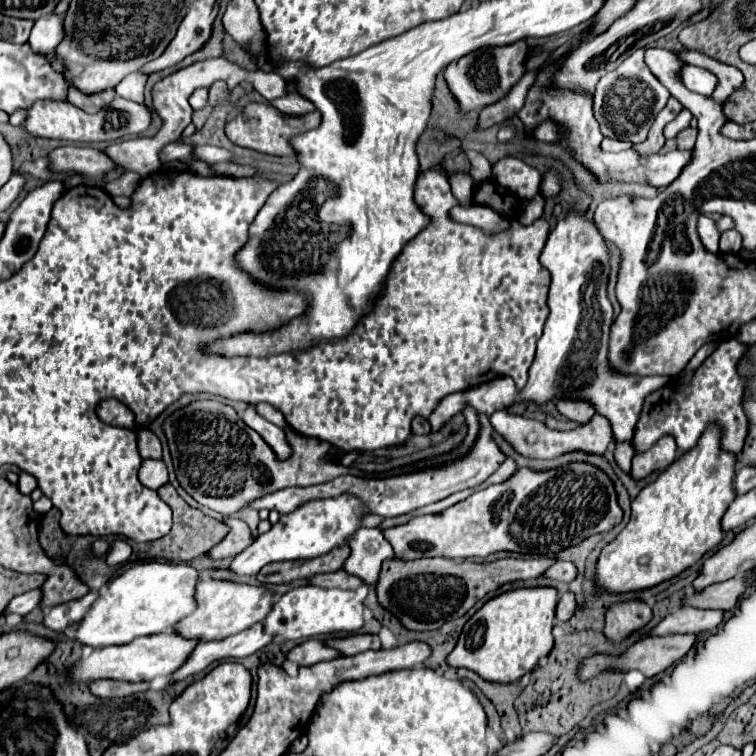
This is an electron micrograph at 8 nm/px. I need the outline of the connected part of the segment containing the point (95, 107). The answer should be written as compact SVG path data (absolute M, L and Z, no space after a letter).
M68 86L68 102L74 104L76 108L82 108L84 112L90 112L90 114L94 114L94 112L110 106L110 102L114 100L114 96L116 96L114 90L104 90L104 92L98 92L94 96L84 96L76 88Z

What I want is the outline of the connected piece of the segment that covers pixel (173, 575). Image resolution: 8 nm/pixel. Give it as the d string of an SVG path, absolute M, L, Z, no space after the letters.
M134 564L110 580L110 584L100 588L100 596L78 622L72 640L88 648L106 648L114 644L128 644L140 636L172 632L174 624L196 608L196 584L198 572L184 564Z

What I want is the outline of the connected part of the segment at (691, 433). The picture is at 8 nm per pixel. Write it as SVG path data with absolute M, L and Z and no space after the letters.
M736 338L726 340L718 346L718 350L710 358L704 360L700 368L696 368L688 384L680 384L680 386L666 384L664 388L646 396L632 438L634 454L642 454L650 450L662 436L674 436L678 452L684 454L696 446L698 438L710 424L718 424L722 428L722 450L740 456L748 432L748 418L742 406L746 380L738 374L738 364L746 356L746 352L748 352L746 344L738 342Z

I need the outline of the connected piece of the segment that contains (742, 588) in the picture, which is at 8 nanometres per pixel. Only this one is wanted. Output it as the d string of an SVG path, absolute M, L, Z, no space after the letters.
M734 576L726 582L718 582L708 586L700 594L690 594L686 602L694 608L714 608L714 610L732 610L738 598L746 592L748 582L746 576Z

